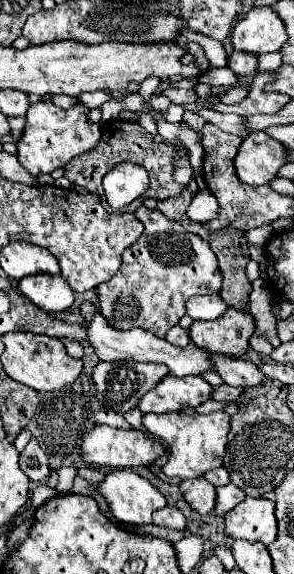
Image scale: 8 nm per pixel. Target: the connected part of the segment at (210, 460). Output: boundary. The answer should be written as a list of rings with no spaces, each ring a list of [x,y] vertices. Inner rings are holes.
[[[224,410],[210,414],[184,414],[184,412],[166,412],[166,414],[144,414],[144,428],[156,438],[164,440],[170,446],[170,456],[162,472],[170,478],[198,478],[204,472],[222,466],[226,452],[228,432],[230,432],[230,414]]]

